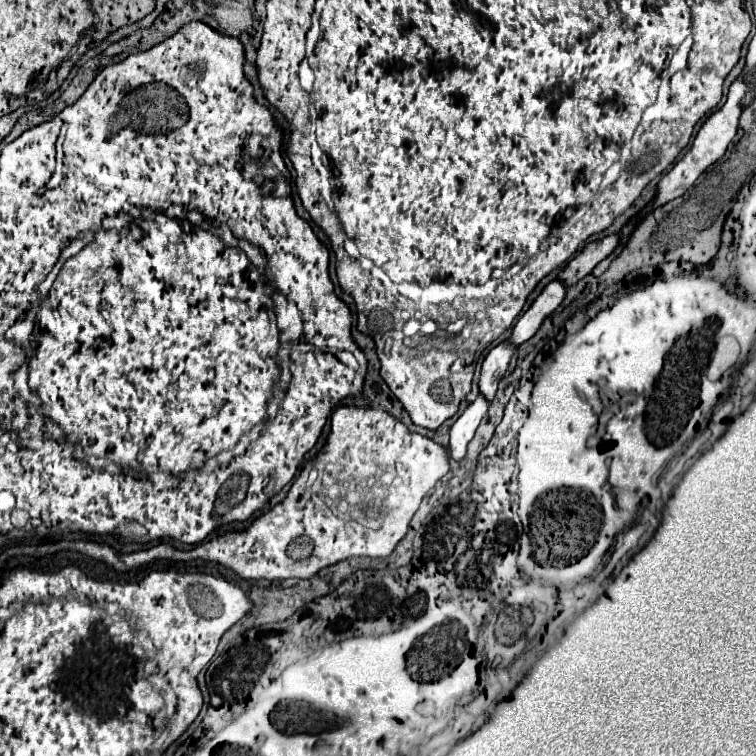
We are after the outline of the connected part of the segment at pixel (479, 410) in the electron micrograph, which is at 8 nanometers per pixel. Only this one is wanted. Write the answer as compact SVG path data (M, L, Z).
M478 396L478 398L464 410L464 414L452 424L452 428L450 428L450 440L448 440L448 448L450 448L450 458L452 458L452 460L460 462L460 460L464 458L466 446L468 446L468 442L472 440L472 436L474 436L478 424L480 424L480 420L482 420L484 414L488 412L488 406L490 406L490 404L488 404L482 396Z

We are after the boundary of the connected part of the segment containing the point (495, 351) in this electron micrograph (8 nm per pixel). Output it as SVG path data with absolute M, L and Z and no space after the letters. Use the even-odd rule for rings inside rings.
M506 342L498 344L496 348L492 348L484 362L482 362L482 372L480 372L480 380L478 380L478 388L480 388L480 394L490 402L496 394L496 388L498 388L498 382L500 378L506 374L508 370L508 362L512 358L516 348L508 346Z

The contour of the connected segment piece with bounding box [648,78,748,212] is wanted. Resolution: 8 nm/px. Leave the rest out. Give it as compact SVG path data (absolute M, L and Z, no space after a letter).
M740 78L730 86L726 104L724 104L720 110L716 110L716 112L702 124L702 128L700 128L700 132L696 134L696 138L694 138L692 148L688 150L688 154L686 154L682 160L678 160L678 162L674 164L674 168L672 168L668 174L664 174L664 176L660 178L660 182L656 184L656 194L654 194L654 198L652 198L652 206L650 206L648 212L652 212L654 208L664 206L666 202L670 202L670 200L682 196L710 164L714 164L718 158L724 156L724 152L726 152L730 140L732 140L734 134L736 134L738 118L740 118L740 114L742 114L740 100L742 100L742 96L746 94L746 90L748 90L748 88L740 82Z

